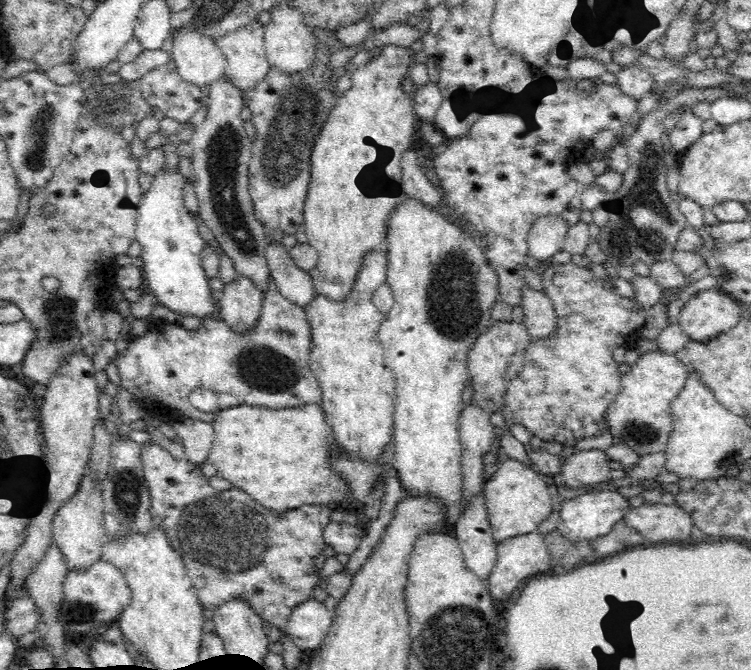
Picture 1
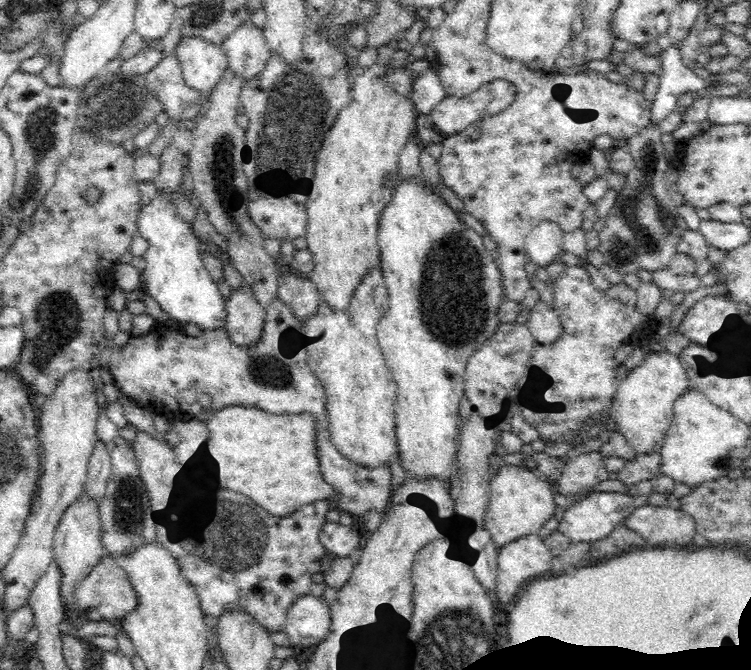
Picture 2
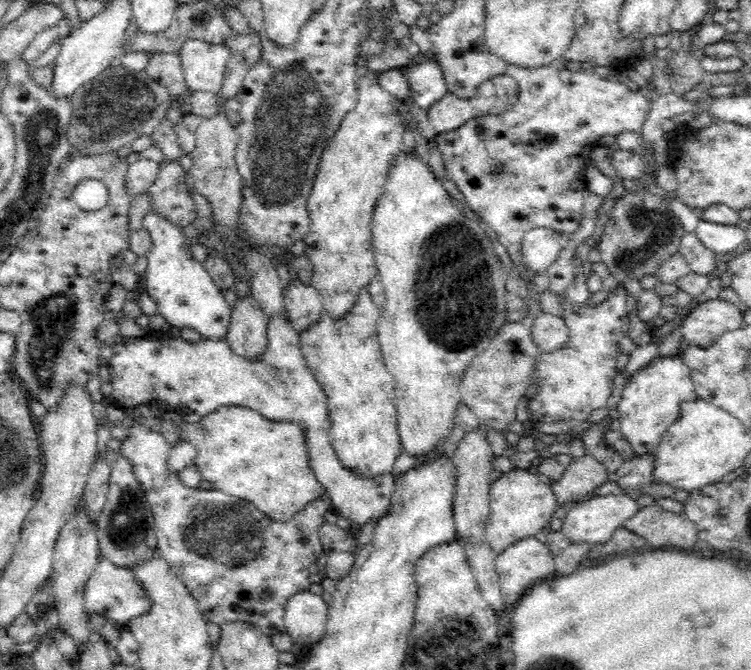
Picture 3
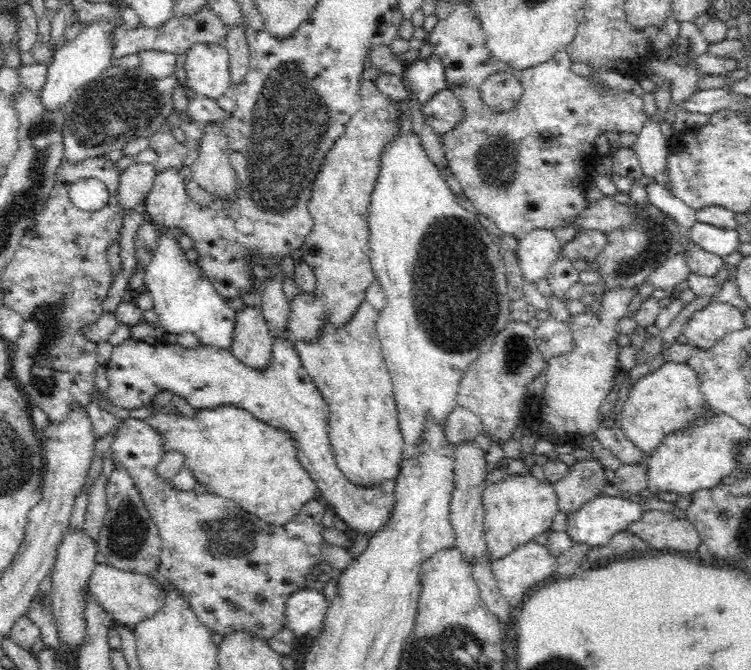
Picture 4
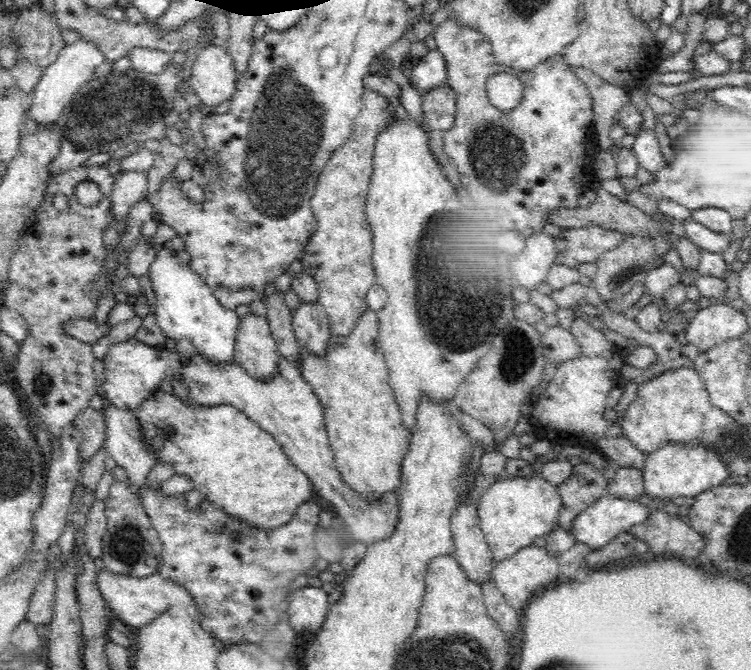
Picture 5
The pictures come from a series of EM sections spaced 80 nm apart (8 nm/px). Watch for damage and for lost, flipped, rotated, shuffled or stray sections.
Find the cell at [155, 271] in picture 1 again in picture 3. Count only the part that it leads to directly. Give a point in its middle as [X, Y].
[185, 294]

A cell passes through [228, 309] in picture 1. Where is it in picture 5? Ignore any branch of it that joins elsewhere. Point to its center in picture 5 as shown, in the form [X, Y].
[255, 349]

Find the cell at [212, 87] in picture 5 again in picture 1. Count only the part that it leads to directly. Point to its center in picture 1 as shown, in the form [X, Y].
[198, 60]

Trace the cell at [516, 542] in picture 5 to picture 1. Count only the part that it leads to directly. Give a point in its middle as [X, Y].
[518, 500]

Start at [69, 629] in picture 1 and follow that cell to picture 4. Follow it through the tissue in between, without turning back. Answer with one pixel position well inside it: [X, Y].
[127, 597]

